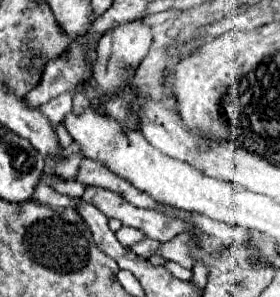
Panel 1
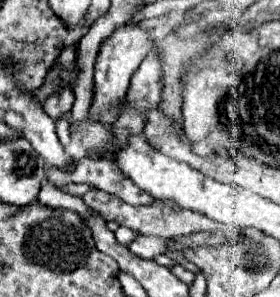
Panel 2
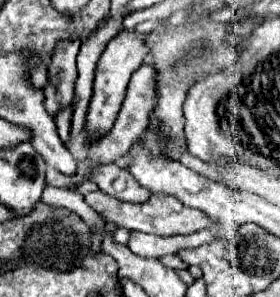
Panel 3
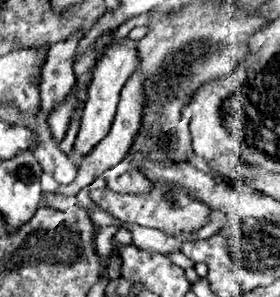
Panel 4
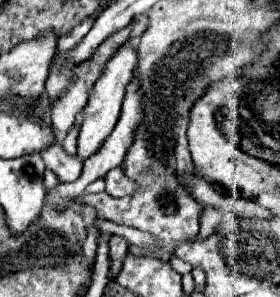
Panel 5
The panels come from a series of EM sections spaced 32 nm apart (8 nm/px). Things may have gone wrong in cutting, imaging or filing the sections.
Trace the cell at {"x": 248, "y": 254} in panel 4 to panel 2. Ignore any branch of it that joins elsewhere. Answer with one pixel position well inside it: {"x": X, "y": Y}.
{"x": 236, "y": 272}

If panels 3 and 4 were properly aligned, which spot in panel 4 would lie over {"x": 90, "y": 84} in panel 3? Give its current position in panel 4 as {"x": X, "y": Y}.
{"x": 86, "y": 88}

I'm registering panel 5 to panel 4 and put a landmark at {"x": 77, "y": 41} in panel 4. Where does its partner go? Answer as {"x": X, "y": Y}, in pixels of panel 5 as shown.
{"x": 81, "y": 37}

